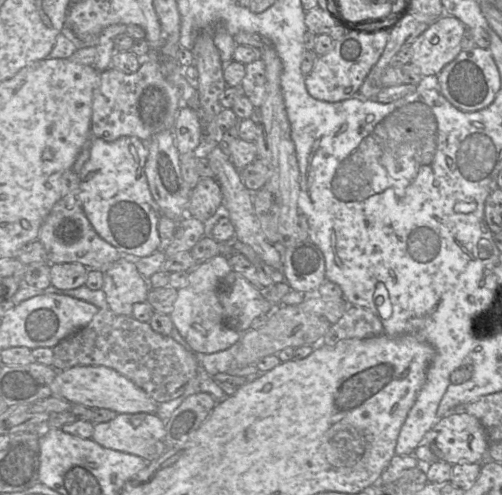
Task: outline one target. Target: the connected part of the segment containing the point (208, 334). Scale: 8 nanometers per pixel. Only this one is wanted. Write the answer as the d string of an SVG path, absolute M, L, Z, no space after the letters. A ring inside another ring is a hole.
M216 255L196 268L190 269L186 284L177 290L170 318L193 353L212 354L223 351L241 338L242 334L225 322L223 307L218 296L222 279L231 271L228 257Z

